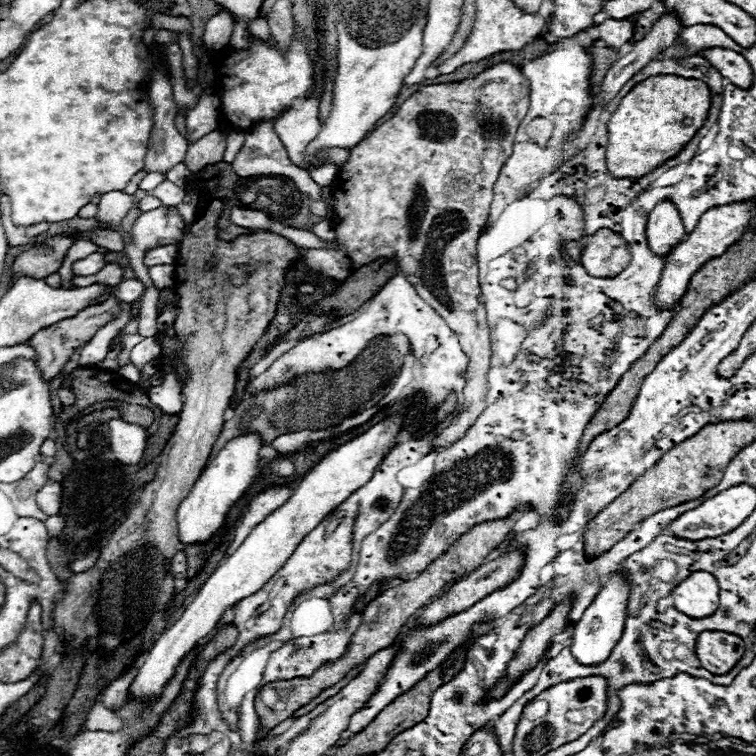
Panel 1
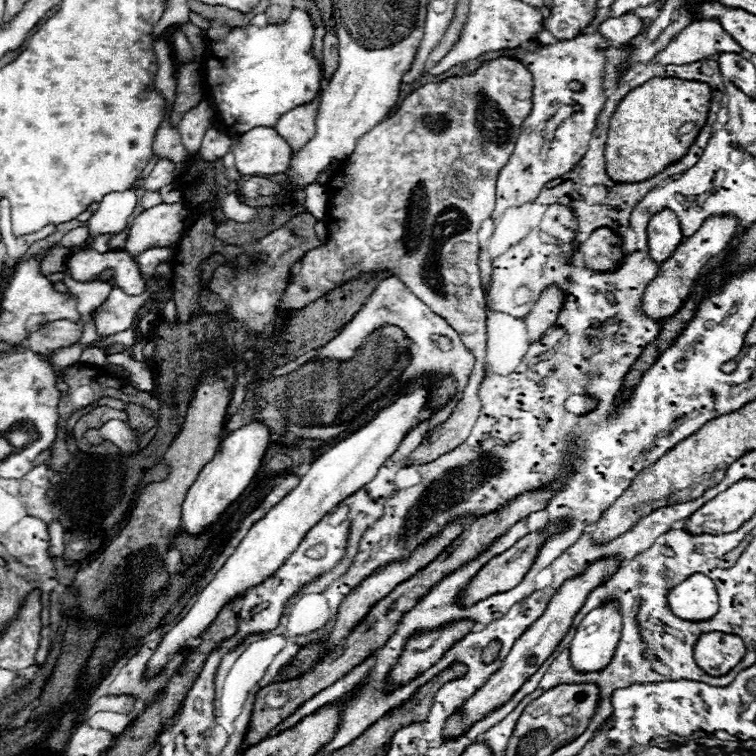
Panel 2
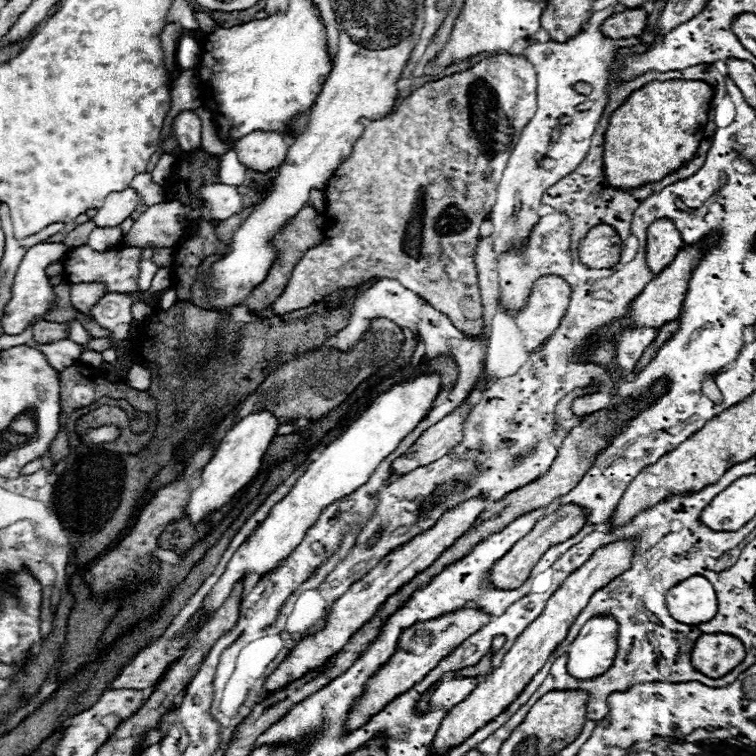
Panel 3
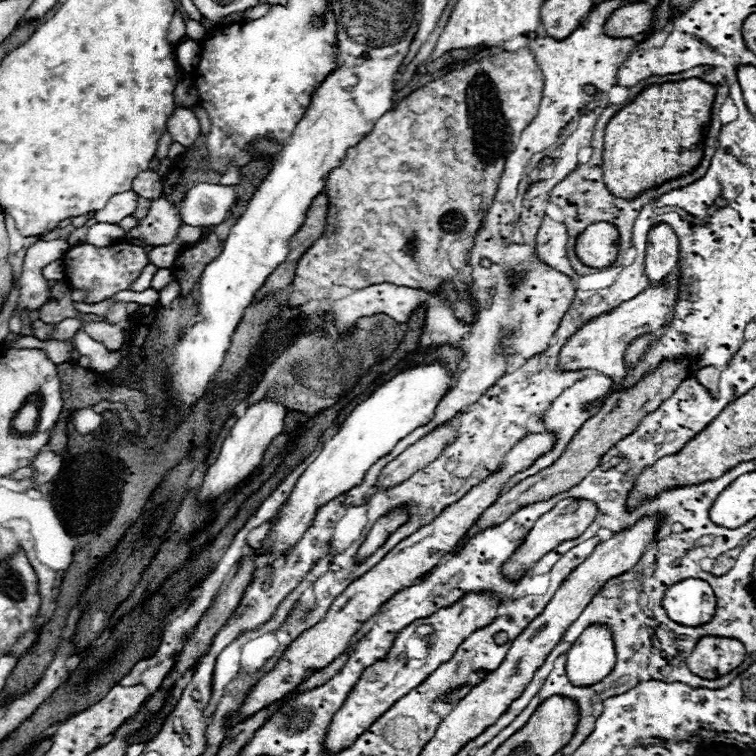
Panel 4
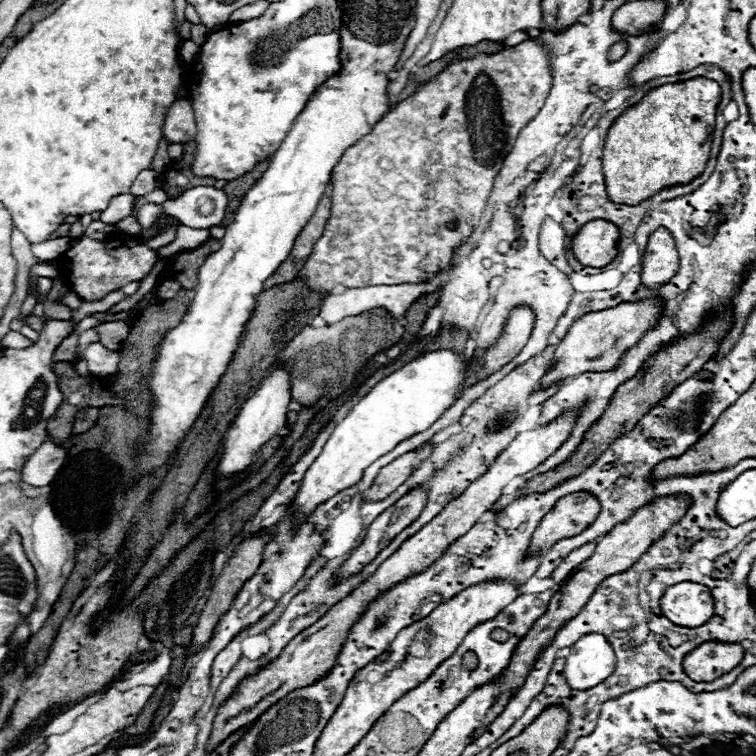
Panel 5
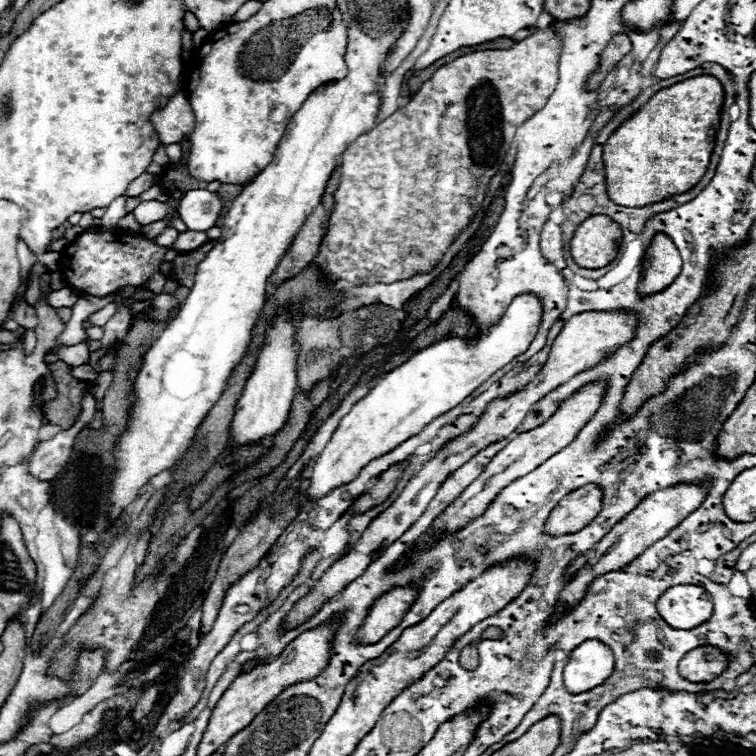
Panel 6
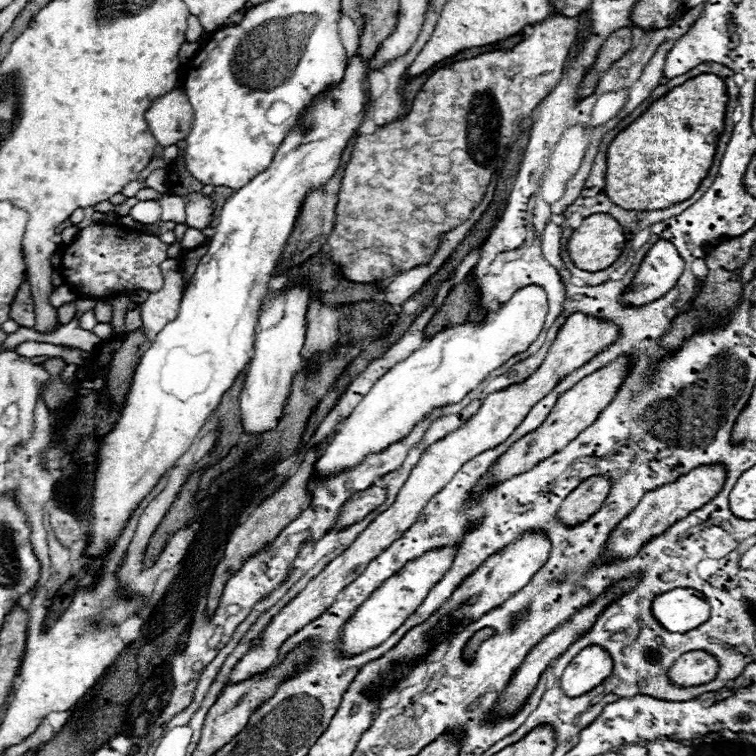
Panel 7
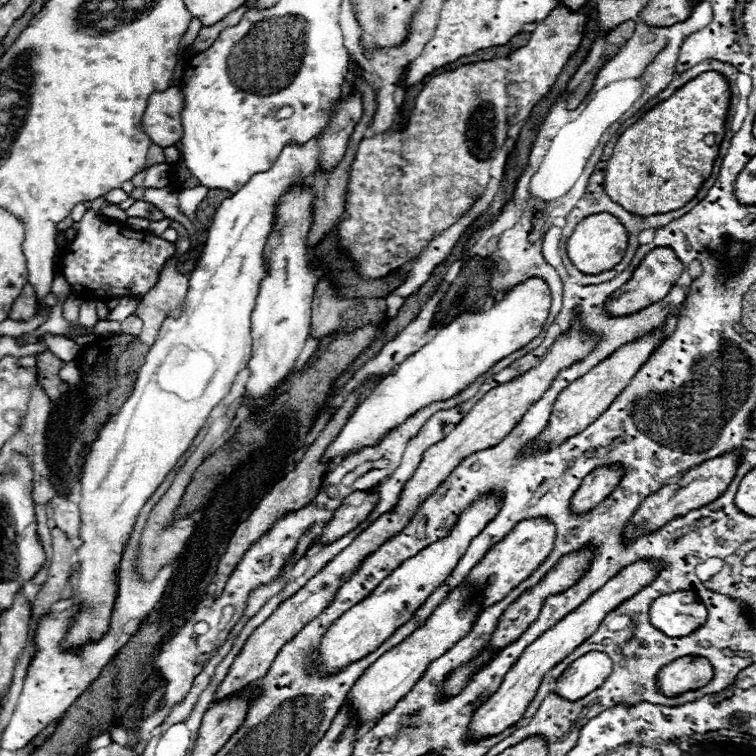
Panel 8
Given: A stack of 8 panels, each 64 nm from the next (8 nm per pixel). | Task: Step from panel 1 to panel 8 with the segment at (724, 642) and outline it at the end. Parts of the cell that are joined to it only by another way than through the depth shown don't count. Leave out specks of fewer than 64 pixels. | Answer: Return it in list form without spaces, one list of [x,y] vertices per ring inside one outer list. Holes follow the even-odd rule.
[[[682,656],[682,660],[672,660],[658,672],[656,686],[662,690],[664,696],[674,698],[682,692],[706,686],[712,676],[714,670],[708,660],[702,660],[700,656]]]

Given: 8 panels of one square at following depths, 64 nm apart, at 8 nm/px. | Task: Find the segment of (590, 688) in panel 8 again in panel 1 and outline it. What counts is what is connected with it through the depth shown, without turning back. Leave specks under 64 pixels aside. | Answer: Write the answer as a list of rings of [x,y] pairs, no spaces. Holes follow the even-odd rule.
[[[612,574],[610,580],[602,586],[602,592],[594,598],[594,604],[590,604],[590,608],[584,612],[582,620],[578,620],[578,624],[574,624],[570,652],[578,664],[592,666],[592,664],[602,664],[608,660],[608,656],[612,654],[612,650],[618,644],[622,630],[624,630],[628,594],[630,594],[630,584],[626,582],[626,578]]]

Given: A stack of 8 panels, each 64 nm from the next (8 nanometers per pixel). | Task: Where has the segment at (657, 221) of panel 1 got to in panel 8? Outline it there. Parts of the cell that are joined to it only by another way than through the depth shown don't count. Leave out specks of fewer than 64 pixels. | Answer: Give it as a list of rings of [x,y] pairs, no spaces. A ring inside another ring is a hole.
[[[670,248],[652,250],[642,260],[642,264],[634,270],[632,278],[624,286],[620,286],[614,294],[610,294],[606,298],[608,316],[628,316],[628,314],[634,314],[646,306],[662,300],[666,296],[666,292],[670,292],[670,288],[676,284],[680,274],[682,274],[682,262],[676,258],[676,254]]]

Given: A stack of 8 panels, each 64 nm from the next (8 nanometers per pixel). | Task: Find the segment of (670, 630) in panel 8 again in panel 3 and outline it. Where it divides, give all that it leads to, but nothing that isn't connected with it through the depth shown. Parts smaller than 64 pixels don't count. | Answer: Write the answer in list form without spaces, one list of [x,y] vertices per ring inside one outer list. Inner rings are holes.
[[[690,576],[668,590],[666,608],[682,624],[702,624],[716,616],[716,592],[704,576]]]

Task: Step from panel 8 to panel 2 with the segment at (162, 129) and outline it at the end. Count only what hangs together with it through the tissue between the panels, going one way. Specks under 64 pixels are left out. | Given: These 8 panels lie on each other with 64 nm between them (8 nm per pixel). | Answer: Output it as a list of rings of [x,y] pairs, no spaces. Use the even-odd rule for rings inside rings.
[[[202,100],[196,108],[188,110],[182,120],[178,122],[176,130],[180,132],[182,144],[188,152],[196,152],[200,148],[202,136],[206,132],[206,128],[210,126],[210,120],[214,118],[214,106],[208,100]]]

